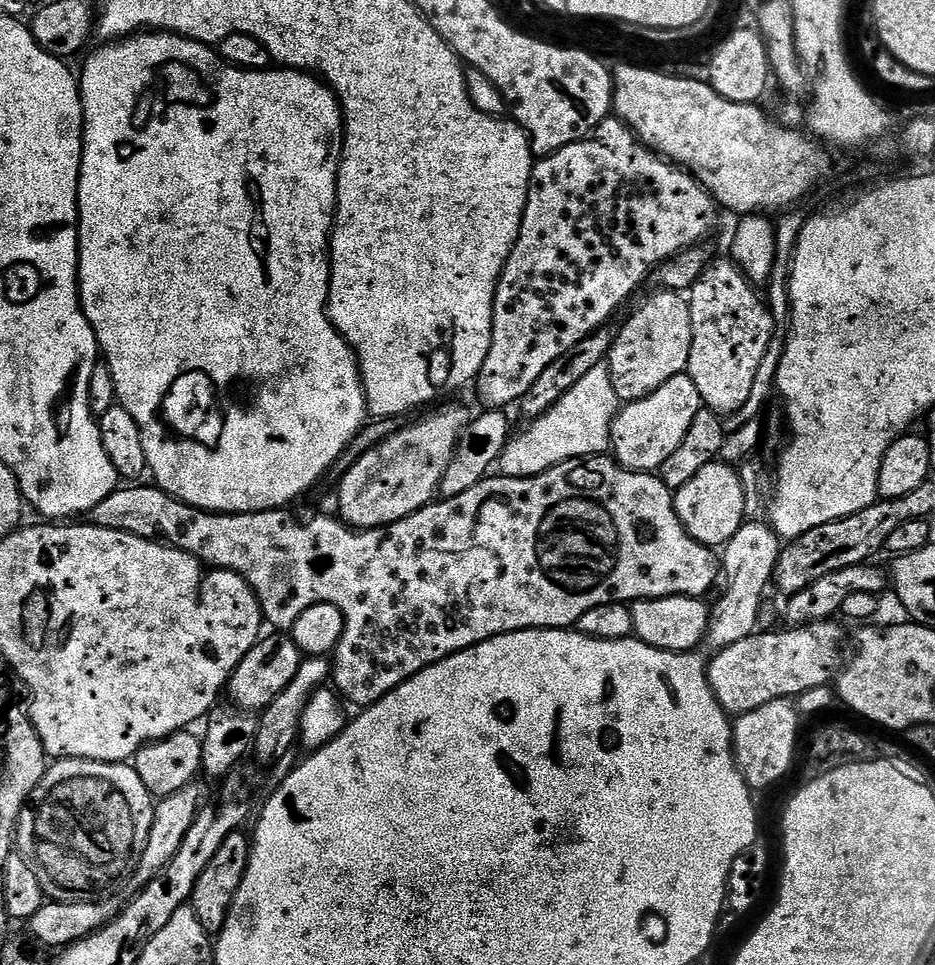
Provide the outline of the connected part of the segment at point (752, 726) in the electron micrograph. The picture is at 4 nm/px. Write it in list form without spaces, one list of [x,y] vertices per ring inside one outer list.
[[[791,699],[766,702],[766,706],[758,706],[758,710],[735,717],[732,753],[736,755],[736,764],[749,788],[772,788],[791,770],[792,759],[796,756],[796,739],[800,736],[800,723],[802,717]]]

